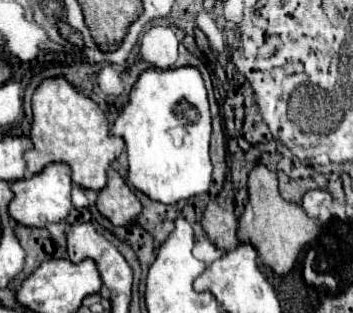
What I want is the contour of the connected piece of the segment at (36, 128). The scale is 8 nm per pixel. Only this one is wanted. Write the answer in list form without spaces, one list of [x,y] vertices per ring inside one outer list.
[[[63,76],[43,80],[33,94],[33,124],[31,140],[33,150],[27,150],[27,174],[41,172],[51,162],[67,162],[73,170],[73,182],[101,190],[107,184],[109,164],[123,152],[125,142],[117,136],[109,136],[109,124],[105,112],[87,96],[77,92]]]

